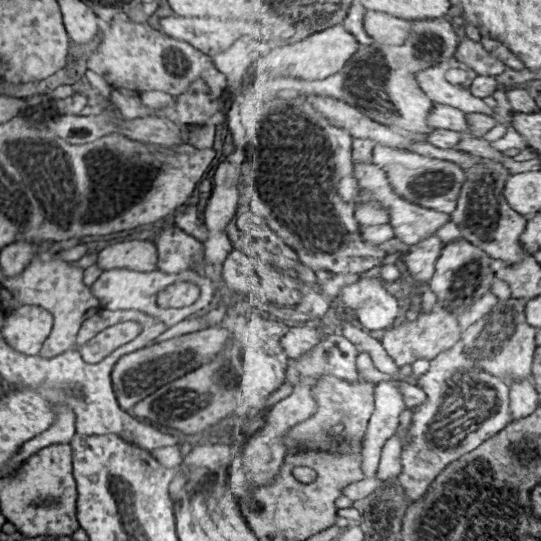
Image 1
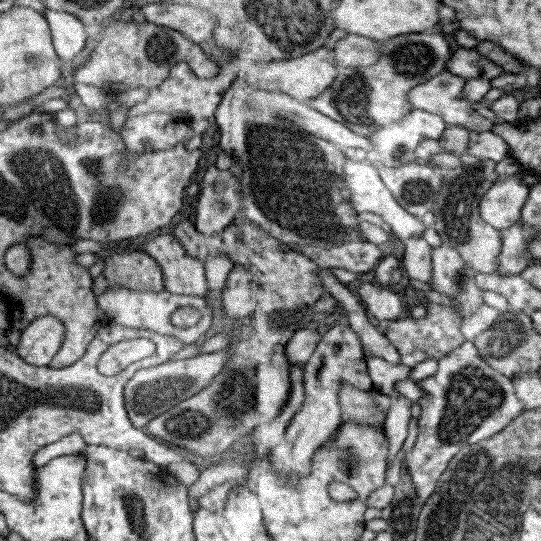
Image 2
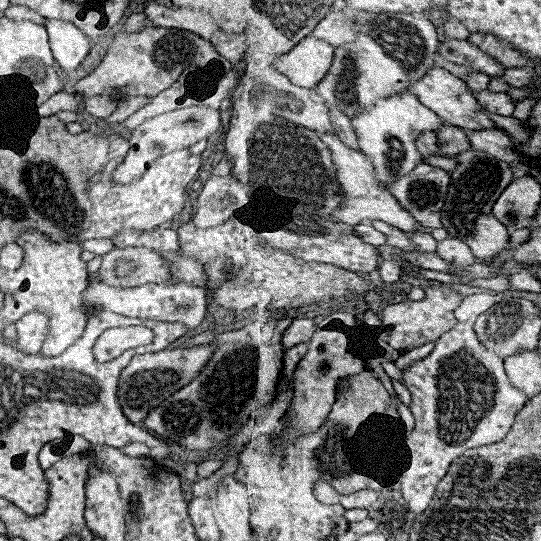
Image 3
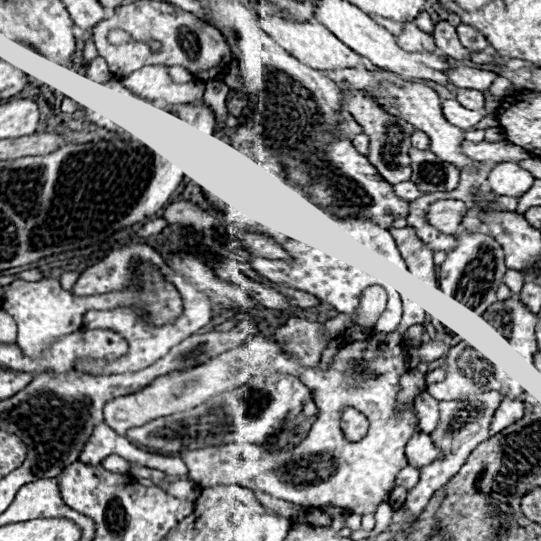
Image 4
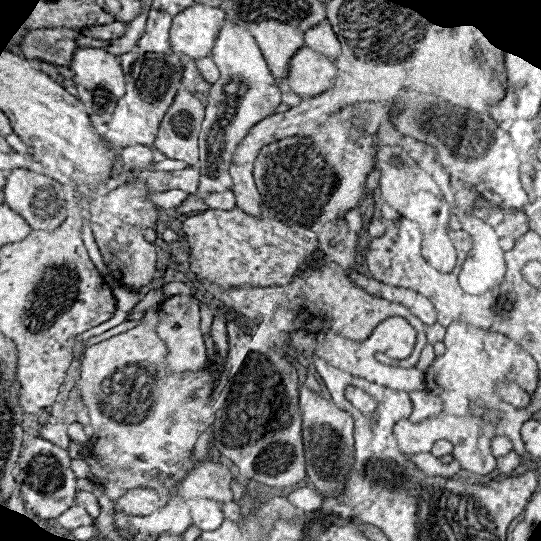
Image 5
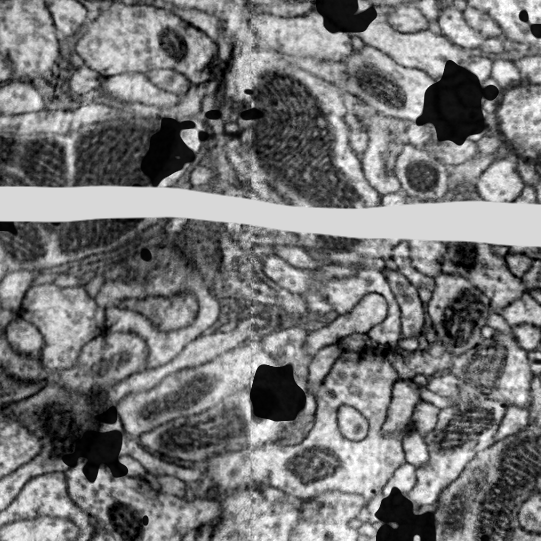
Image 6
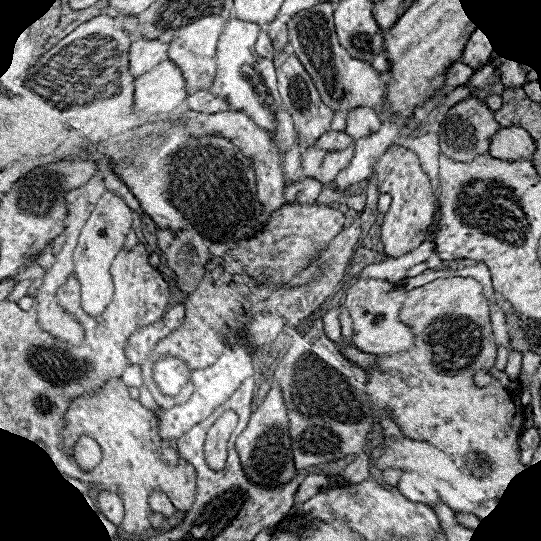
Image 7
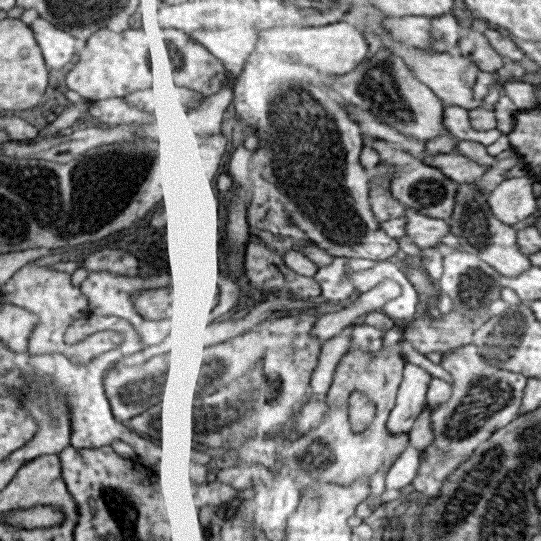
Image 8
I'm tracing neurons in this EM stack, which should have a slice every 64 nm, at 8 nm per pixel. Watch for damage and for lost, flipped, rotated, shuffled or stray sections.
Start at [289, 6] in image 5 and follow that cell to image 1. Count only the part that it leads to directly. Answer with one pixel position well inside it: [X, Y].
[382, 80]

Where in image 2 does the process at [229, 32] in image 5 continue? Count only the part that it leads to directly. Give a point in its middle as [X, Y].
[395, 142]

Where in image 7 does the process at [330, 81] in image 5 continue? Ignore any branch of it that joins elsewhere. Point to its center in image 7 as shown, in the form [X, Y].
[159, 90]

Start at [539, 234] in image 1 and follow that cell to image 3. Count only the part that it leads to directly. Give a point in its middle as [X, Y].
[520, 236]

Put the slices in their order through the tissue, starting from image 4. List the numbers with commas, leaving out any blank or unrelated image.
4, 6, 8, 1, 2, 3, 7, 5

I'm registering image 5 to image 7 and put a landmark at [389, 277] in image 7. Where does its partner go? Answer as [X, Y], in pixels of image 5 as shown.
[159, 303]

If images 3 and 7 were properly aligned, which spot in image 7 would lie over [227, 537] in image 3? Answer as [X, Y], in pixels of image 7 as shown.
[457, 496]

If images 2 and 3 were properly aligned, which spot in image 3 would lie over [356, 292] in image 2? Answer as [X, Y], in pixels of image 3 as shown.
[361, 282]

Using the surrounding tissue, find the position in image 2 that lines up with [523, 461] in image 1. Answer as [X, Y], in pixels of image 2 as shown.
[525, 447]

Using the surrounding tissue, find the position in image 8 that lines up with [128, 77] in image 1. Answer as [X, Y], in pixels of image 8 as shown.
[110, 87]

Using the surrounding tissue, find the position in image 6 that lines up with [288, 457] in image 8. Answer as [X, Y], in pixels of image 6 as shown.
[284, 466]

